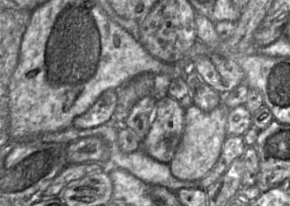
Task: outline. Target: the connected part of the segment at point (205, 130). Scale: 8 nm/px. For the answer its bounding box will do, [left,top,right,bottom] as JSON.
[169,102,229,181]

